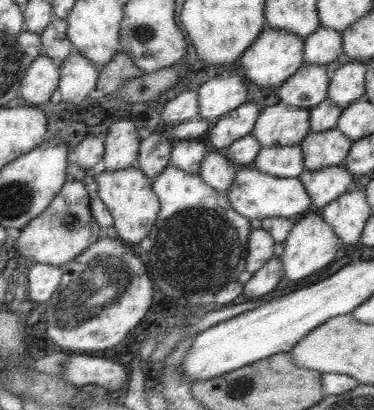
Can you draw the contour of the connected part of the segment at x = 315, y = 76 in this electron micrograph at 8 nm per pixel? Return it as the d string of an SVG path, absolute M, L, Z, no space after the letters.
M302 65L277 90L279 102L310 110L319 105L328 94L330 78L325 65Z

